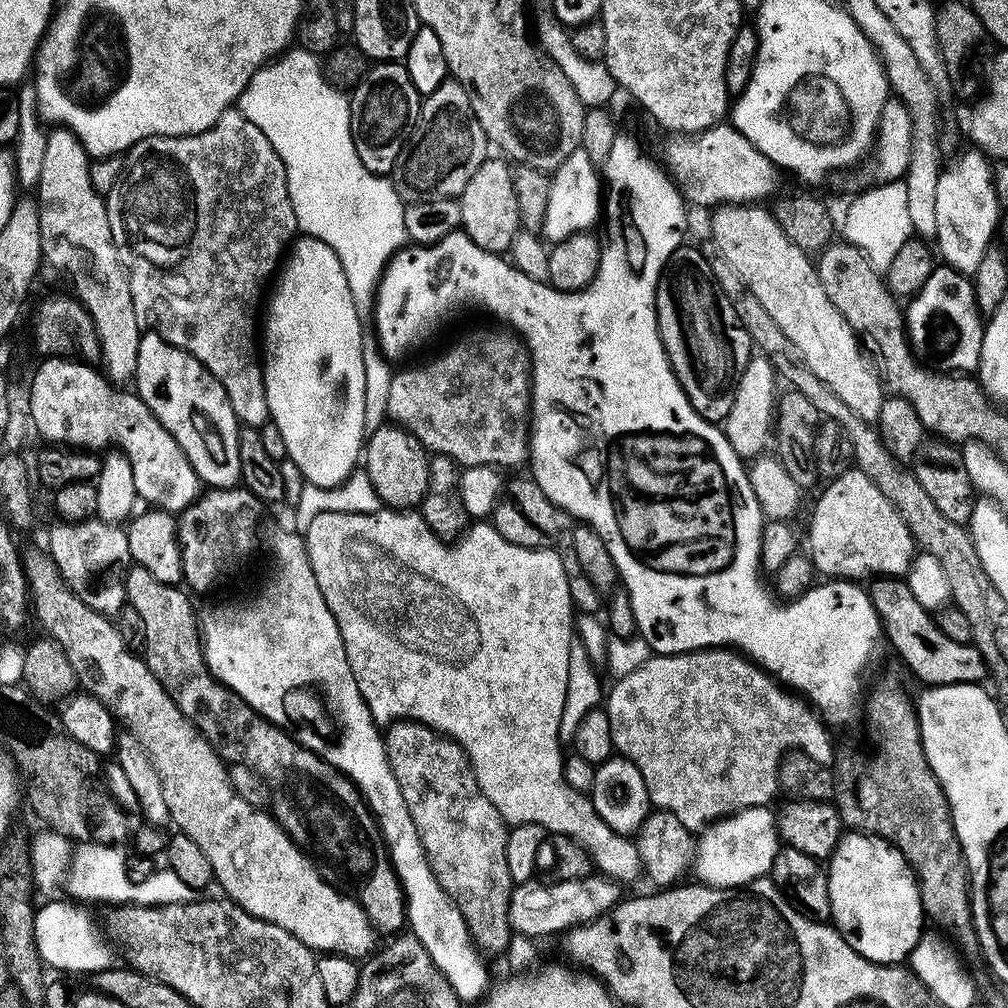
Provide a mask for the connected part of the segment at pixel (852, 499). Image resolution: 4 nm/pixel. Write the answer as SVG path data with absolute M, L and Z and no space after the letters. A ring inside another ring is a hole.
M855 470L843 472L841 476L834 477L823 486L825 487L824 493L817 498L816 505L812 508L812 517L808 520L808 548L806 548L807 555L812 558L812 567L816 569L817 573L824 578L843 578L853 582L863 581L863 576L868 576L867 578L903 577L912 564L912 557L917 555L918 545L916 539L910 534L906 522L902 522L902 514L898 514L898 510L894 510L894 506L890 506L890 498L886 498L886 494L882 494L882 490L878 490L878 486L874 486L874 482L870 482L870 478L866 478L866 474Z

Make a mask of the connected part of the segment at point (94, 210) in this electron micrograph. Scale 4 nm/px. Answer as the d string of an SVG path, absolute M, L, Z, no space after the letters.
M56 126L48 132L38 191L43 263L53 264L58 271L68 275L71 291L96 323L103 375L113 385L127 385L124 383L127 380L129 383L136 375L142 329L134 314L128 276L110 234L105 197L94 190L94 182L90 182L88 152L68 128Z

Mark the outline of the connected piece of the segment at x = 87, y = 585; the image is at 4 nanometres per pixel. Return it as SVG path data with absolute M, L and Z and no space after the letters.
M93 518L90 520L70 520L67 522L56 522L56 525L48 532L48 555L52 557L57 566L58 574L68 586L70 592L81 599L82 602L94 610L98 610L106 617L115 617L116 613L122 610L128 595L124 585L124 573L132 564L130 554L130 542L128 533L119 523Z

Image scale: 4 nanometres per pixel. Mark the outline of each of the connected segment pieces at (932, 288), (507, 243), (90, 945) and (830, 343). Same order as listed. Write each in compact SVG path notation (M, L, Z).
M947 266L933 267L930 278L907 304L902 315L908 344L925 365L957 374L972 374L979 369L985 321L976 305L971 279L965 273Z
M489 158L474 170L474 178L466 182L466 190L458 198L462 210L462 231L482 250L504 254L509 251L517 232L521 231L518 198L514 196L513 169L504 158Z
M63 899L52 900L49 904L39 905L36 908L34 942L40 955L40 963L49 969L57 968L60 971L57 973L60 974L72 974L68 972L91 974L113 967L112 952L108 949L109 941L102 928L100 933L95 918L84 909L87 907L83 903Z
M752 202L721 203L713 212L716 213L712 216L712 240L720 251L719 259L734 266L734 274L738 274L742 282L746 282L754 298L762 302L766 314L770 314L770 318L774 318L774 322L782 326L782 334L790 338L793 348L804 359L804 365L814 374L818 374L818 378L822 378L822 382L826 382L828 388L834 390L834 394L838 394L838 398L842 398L846 406L850 406L853 414L861 420L875 422L878 410L882 410L885 389L869 357L862 351L854 330L848 325L846 318L838 314L838 306L834 306L834 302L826 298L826 290L822 290L822 282L818 278L815 263L810 259L809 253L803 252L798 246L794 246L794 242L790 242L790 238L786 238L782 226L778 226L778 222L767 207L757 206Z

